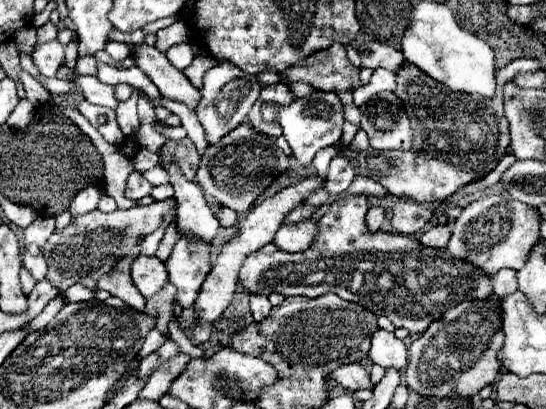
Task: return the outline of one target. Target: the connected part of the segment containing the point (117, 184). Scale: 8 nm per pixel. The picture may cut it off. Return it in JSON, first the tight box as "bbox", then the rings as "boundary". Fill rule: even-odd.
{"bbox":[58,104,137,210],"boundary":[[[58,104],[58,106],[62,108],[62,112],[64,112],[72,122],[78,124],[78,128],[80,128],[84,134],[88,134],[88,138],[94,142],[94,146],[96,146],[98,152],[102,154],[106,194],[116,201],[119,209],[124,210],[137,206],[134,201],[129,200],[124,195],[126,179],[134,171],[132,160],[126,158],[126,156],[122,156],[116,146],[108,144],[108,142],[98,134],[98,130],[96,130],[78,110],[74,110],[74,108],[66,106],[66,104]]]}

